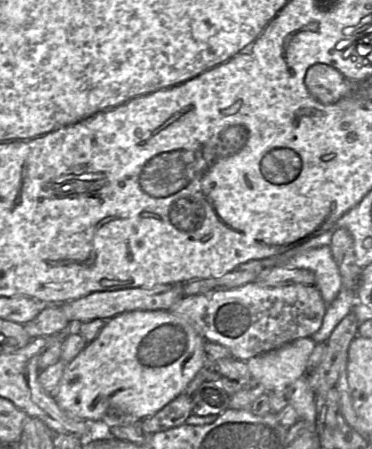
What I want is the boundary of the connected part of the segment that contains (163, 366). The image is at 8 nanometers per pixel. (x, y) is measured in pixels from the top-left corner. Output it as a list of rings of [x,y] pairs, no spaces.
[[[135,310],[116,315],[105,322],[97,337],[68,364],[52,393],[59,408],[68,416],[89,422],[102,419],[111,426],[128,426],[153,416],[193,380],[206,363],[205,338],[187,320],[168,310]]]

